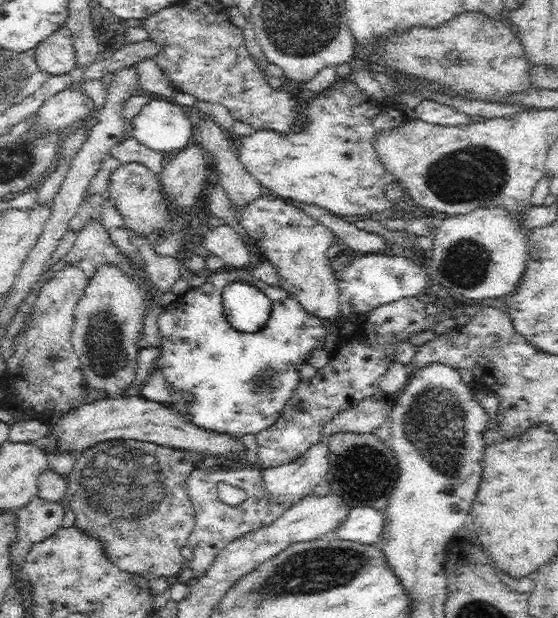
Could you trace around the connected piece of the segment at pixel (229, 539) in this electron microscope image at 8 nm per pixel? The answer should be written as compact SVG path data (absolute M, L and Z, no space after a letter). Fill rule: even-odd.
M259 465L235 467L235 469L228 467L223 467L223 469L219 467L217 469L194 468L187 476L187 496L194 510L195 522L187 539L187 545L193 549L193 559L186 564L190 566L193 575L198 579L211 569L213 562L218 559L219 553L225 550L227 545L235 543L235 540L247 534L253 534L254 531L274 526L287 511L291 511L293 507L291 501L279 500L275 493L267 488L263 470L264 468ZM219 481L243 487L247 492L247 499L237 507L223 504L215 486Z

